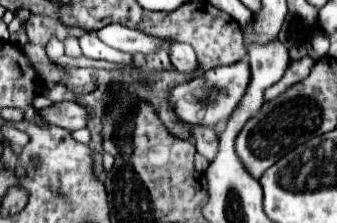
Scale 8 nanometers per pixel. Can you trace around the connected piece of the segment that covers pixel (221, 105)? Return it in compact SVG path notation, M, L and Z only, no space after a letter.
M239 61L227 67L211 69L203 75L197 75L193 79L187 79L179 85L175 85L169 93L169 105L177 113L177 117L191 125L203 125L203 127L215 127L219 121L229 119L237 103L241 101L245 89L249 83L249 63Z

